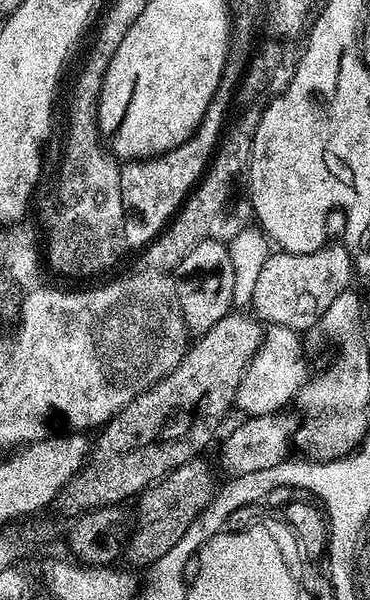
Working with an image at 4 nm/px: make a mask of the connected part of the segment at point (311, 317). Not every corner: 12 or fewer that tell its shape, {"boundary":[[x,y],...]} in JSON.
{"boundary":[[344,243],[270,253],[250,307],[313,330],[352,285]]}

